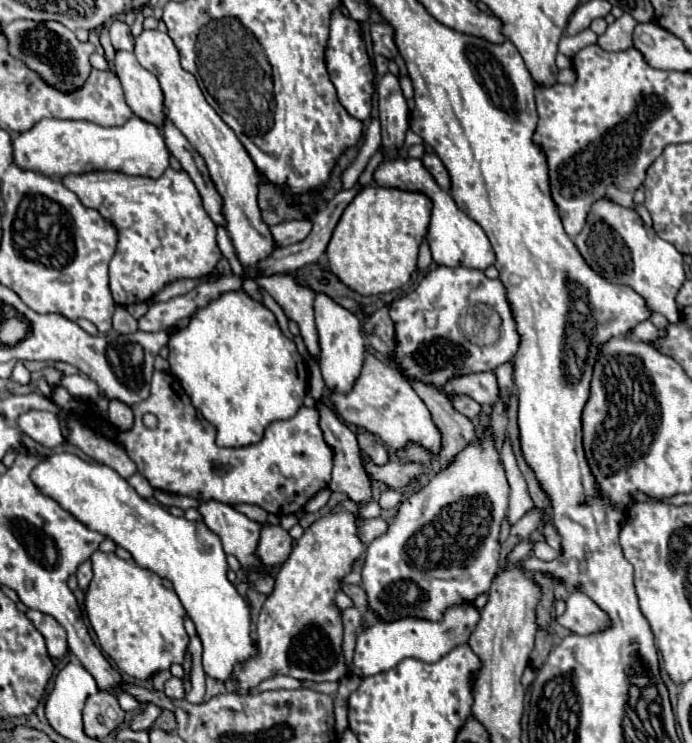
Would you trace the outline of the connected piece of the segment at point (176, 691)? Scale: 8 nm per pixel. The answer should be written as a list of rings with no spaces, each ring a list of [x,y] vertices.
[[[171,678],[167,680],[165,684],[165,690],[163,690],[169,698],[185,698],[185,686],[183,686],[183,680],[181,678]]]

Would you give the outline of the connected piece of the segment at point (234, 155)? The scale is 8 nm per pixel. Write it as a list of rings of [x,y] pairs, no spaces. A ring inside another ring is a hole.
[[[143,30],[141,36],[135,38],[135,56],[143,68],[147,68],[151,74],[157,76],[163,96],[165,96],[167,116],[205,160],[209,176],[211,176],[219,196],[223,198],[221,212],[225,218],[225,228],[229,232],[229,238],[235,246],[235,254],[237,254],[239,262],[243,264],[243,268],[255,270],[257,264],[261,260],[269,258],[273,254],[273,250],[277,248],[273,234],[271,234],[269,226],[263,222],[261,210],[257,204],[259,174],[257,174],[255,162],[247,154],[245,146],[237,140],[233,130],[207,104],[193,74],[189,74],[181,68],[179,52],[177,52],[173,40],[169,38],[169,34],[159,32],[159,30]]]

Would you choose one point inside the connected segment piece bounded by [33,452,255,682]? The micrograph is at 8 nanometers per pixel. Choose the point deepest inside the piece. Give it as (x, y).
(188, 553)

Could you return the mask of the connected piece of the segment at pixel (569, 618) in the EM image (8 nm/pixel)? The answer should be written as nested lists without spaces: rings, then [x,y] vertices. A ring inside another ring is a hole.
[[[571,592],[565,604],[567,604],[567,610],[563,618],[559,618],[559,624],[563,624],[575,634],[585,636],[585,634],[603,630],[609,624],[609,620],[605,618],[605,612],[589,596],[581,592]]]

